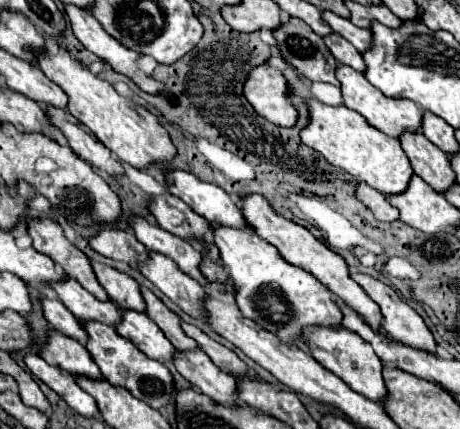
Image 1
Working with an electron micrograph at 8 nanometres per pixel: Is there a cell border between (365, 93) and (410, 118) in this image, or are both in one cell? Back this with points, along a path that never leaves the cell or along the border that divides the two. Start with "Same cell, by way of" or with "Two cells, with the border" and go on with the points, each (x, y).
Same cell, by way of (386, 113), (409, 113)

